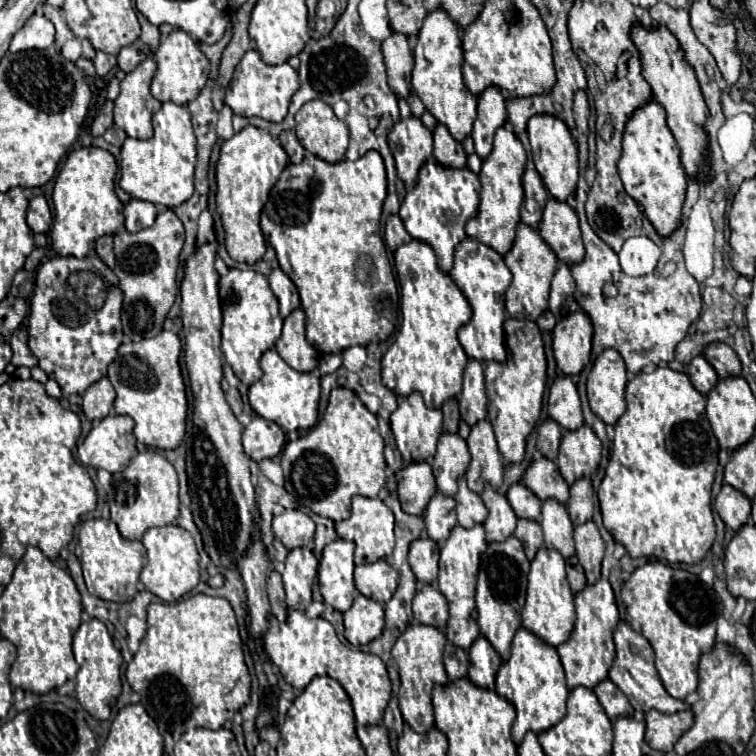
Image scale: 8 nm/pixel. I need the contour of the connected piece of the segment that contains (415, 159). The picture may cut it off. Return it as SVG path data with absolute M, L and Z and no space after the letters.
M410 116L394 124L388 134L388 144L396 160L398 178L406 188L412 188L418 170L432 158L432 132L422 124L422 120Z

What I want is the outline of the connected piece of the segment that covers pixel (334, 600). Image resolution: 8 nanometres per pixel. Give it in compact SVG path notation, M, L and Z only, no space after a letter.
M334 540L330 542L320 560L318 584L324 600L340 612L346 612L354 598L360 594L354 586L354 542Z

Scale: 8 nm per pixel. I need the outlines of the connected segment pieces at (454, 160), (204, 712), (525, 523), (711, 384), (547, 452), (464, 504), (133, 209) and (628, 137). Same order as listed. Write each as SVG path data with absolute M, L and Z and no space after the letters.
M438 124L434 130L434 160L446 168L466 166L466 152L462 150L462 144L456 142L450 136L448 128L444 128L442 124Z
M196 594L196 596L190 596L183 600L178 600L178 602L156 602L156 604L150 604L148 606L148 632L144 636L144 640L140 642L140 648L138 652L134 654L132 662L128 664L126 668L126 678L132 686L134 692L140 694L142 698L142 706L146 708L146 712L158 720L158 722L164 722L168 726L168 730L172 734L182 734L186 732L188 728L208 728L208 730L218 730L222 728L226 722L232 722L234 714L250 702L250 674L248 674L248 668L246 668L246 662L244 662L244 652L243 652L243 640L239 633L239 626L237 623L236 616L234 616L234 610L232 606L228 604L226 598L214 598L214 596L206 596L206 594Z
M518 520L518 528L516 528L514 536L524 544L524 550L526 550L528 560L534 560L536 552L544 544L540 524L538 522L532 522L532 520Z
M696 356L690 364L688 364L688 376L694 384L694 388L700 392L700 394L708 394L712 388L716 388L718 384L718 376L716 376L716 370L702 358L702 356Z
M546 420L538 428L538 450L540 450L540 454L544 458L556 460L558 448L560 448L560 440L562 440L562 428L554 420Z
M458 480L458 494L456 494L456 514L458 514L458 526L472 528L476 524L484 524L488 510L482 502L482 498L472 492L466 486L466 480Z
M132 200L124 206L124 218L126 218L126 230L128 232L138 232L142 228L148 228L156 220L156 206L152 202L144 200Z
M648 102L630 116L624 132L618 174L624 190L644 206L644 214L656 232L664 238L670 236L680 226L688 178L680 164L680 150L676 148L676 140L666 124L666 112L660 104Z

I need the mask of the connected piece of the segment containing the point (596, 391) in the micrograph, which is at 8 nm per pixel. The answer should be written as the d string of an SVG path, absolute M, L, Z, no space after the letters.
M608 350L602 352L590 374L588 374L588 402L590 410L604 422L604 424L616 424L616 420L626 410L624 400L624 388L626 388L626 368L624 360L616 356L616 352Z

